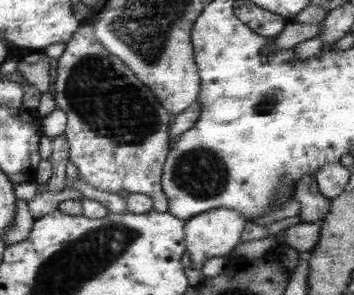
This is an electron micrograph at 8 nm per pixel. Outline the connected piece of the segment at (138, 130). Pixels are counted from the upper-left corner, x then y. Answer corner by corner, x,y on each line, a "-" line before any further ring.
92,22
80,23
70,37
65,53
58,59
55,90
52,93
56,108
68,114
65,134
70,143
70,162
76,166
77,178
86,185
110,194
120,190
129,194
145,194
152,199
154,212
166,212
167,200
161,190
161,170
171,147
168,143
171,116
149,87
97,41
93,29

